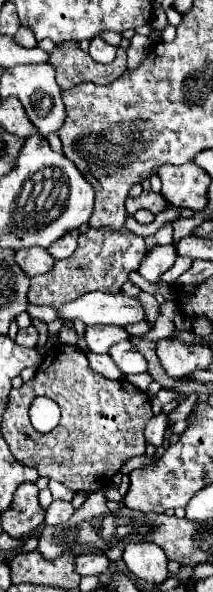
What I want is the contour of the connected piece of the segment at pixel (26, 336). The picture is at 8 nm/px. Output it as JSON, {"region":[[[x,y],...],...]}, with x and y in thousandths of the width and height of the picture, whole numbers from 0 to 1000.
{"region":[[[131,552],[131,556],[94,556],[85,559],[85,569],[75,569],[75,579],[103,583],[103,586],[169,586],[178,579],[178,559],[169,552]]]}

